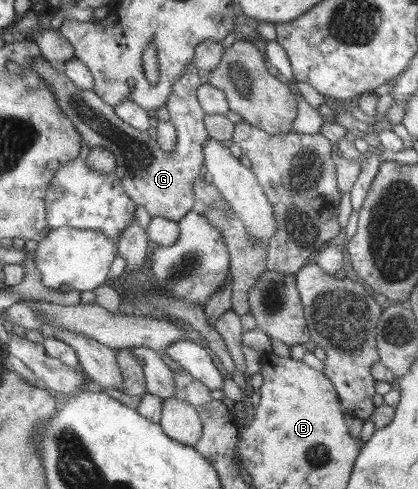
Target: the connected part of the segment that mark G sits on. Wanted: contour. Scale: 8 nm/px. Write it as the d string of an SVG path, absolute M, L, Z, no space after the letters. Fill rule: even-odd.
M35 59L33 70L42 81L52 87L53 97L65 117L71 120L82 141L90 148L104 147L116 157L116 170L125 193L137 204L143 205L154 218L161 216L178 222L191 211L197 200L194 194L194 181L202 177L204 151L202 145L208 142L209 132L204 125L204 111L198 102L197 88L202 84L195 63L189 63L184 74L172 85L166 101L171 118L169 124L175 130L176 144L172 151L161 149L153 131L141 132L123 122L116 111L105 103L93 90L77 87L63 71L61 65L51 64L43 59Z

